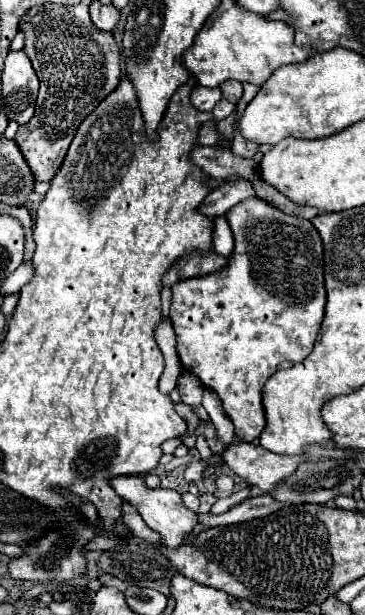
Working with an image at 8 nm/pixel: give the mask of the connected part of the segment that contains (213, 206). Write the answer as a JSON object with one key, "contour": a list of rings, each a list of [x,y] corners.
{"contour":[[[237,180],[237,182],[223,182],[219,188],[209,192],[203,202],[199,204],[199,212],[215,218],[227,214],[235,204],[255,196],[253,186],[247,180]]]}

